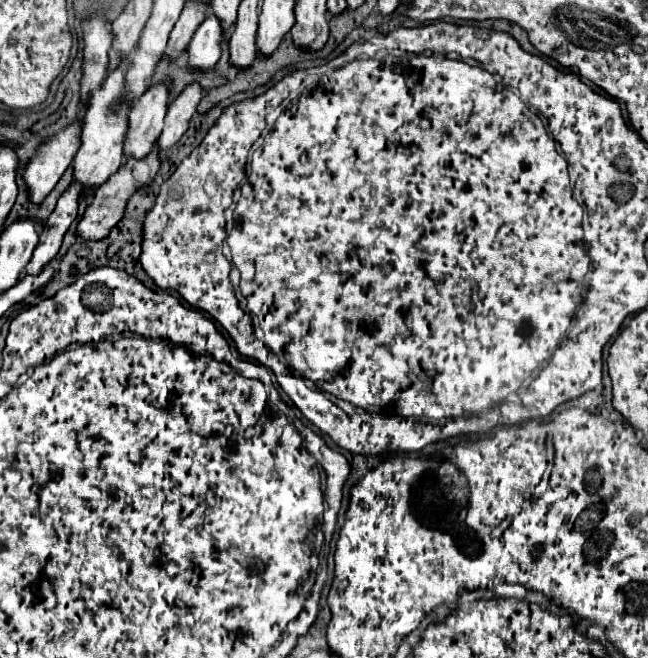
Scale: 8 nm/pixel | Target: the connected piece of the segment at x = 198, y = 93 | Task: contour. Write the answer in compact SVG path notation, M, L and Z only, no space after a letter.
M190 83L184 87L184 91L172 99L170 111L164 121L164 131L158 137L158 145L162 151L170 149L188 129L190 117L196 113L196 107L202 99L202 87L200 83Z

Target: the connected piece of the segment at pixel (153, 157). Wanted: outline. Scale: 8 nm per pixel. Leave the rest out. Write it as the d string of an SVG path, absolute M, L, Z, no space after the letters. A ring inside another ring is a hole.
M158 145L144 157L144 159L136 159L136 157L128 157L128 161L118 169L118 173L110 175L108 181L96 189L94 193L94 201L88 205L80 225L78 225L78 237L82 239L102 239L110 233L110 229L120 221L122 213L124 213L124 207L126 207L126 201L128 197L140 189L142 185L150 185L160 169L162 161L160 161L160 153L158 153ZM146 171L146 173L144 173Z

